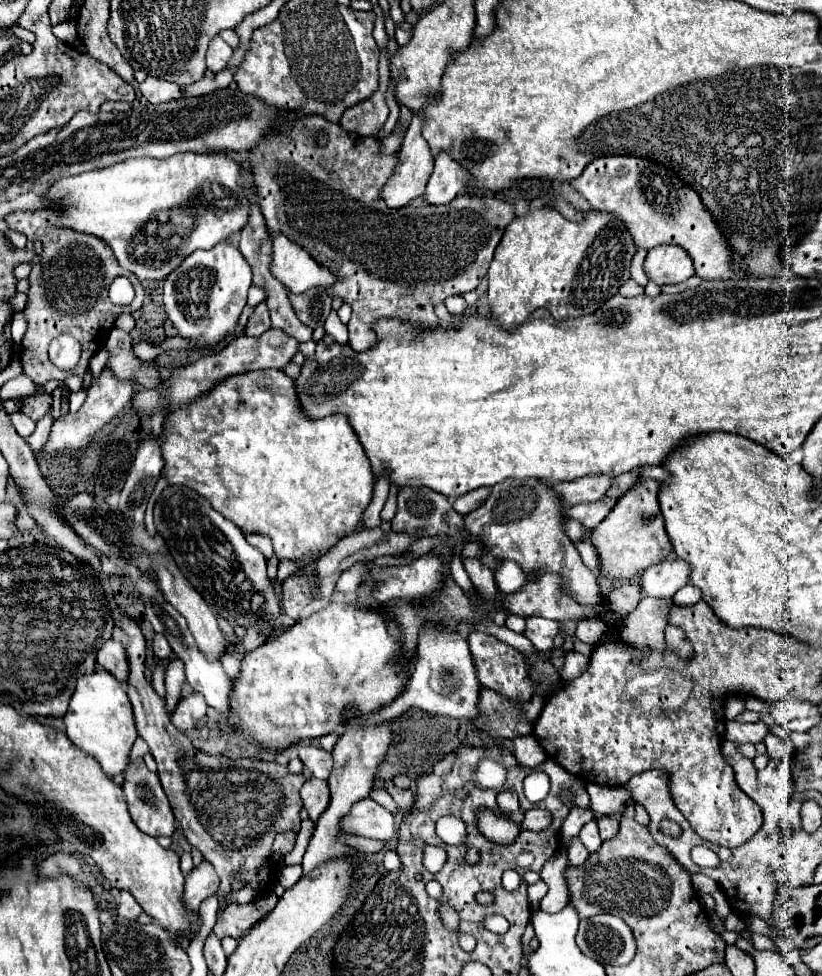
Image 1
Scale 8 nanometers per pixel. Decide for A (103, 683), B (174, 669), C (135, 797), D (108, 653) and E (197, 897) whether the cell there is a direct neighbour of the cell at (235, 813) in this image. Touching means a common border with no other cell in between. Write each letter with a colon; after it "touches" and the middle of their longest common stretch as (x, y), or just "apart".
A: touches (131, 708)
B: touches (166, 706)
C: touches (167, 798)
D: touches (126, 665)
E: touches (215, 872)

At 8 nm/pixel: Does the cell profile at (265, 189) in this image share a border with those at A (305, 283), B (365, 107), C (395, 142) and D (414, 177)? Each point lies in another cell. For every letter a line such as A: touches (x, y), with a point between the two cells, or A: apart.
A: touches (309, 254)
B: touches (367, 135)
C: touches (384, 152)
D: touches (385, 185)

